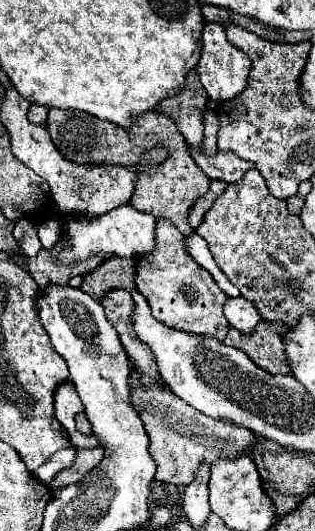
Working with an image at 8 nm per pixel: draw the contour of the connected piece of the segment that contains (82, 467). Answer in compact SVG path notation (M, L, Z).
M91 448L91 450L77 450L77 458L71 468L61 470L53 482L49 482L51 490L59 490L61 486L67 486L71 482L79 482L89 470L93 470L101 462L103 448Z

